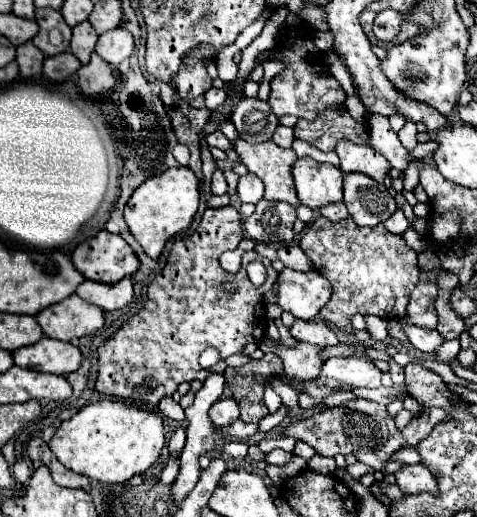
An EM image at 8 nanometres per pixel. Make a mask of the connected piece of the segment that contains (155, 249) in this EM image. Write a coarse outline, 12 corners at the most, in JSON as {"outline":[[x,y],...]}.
{"outline":[[188,167],[146,179],[124,219],[148,257],[190,227],[198,177]]}

